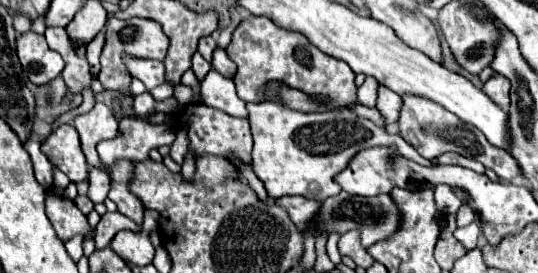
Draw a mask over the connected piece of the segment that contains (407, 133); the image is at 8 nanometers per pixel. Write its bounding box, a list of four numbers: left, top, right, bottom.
[400,96,522,182]

